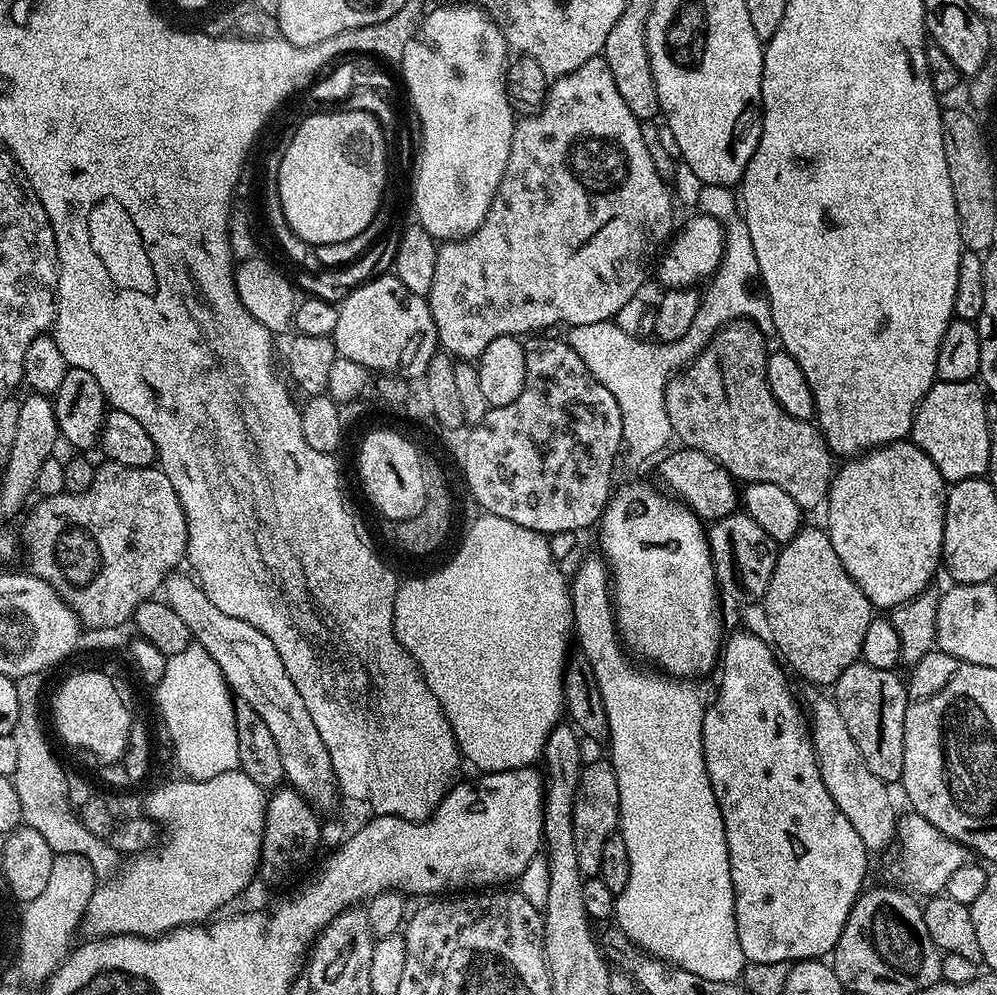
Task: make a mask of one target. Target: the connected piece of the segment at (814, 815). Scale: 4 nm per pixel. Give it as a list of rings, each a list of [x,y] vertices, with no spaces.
[[[736,632],[731,636],[732,633],[722,644],[724,673],[720,676],[720,689],[717,690],[713,700],[711,697],[710,703],[704,709],[704,761],[724,819],[726,842],[730,854],[730,878],[734,886],[734,914],[736,915],[738,942],[742,946],[744,959],[748,962],[789,963],[797,960],[819,960],[827,957],[836,947],[838,938],[846,926],[846,918],[850,910],[855,906],[856,899],[860,897],[861,892],[865,891],[864,879],[868,876],[870,853],[868,847],[862,842],[862,838],[858,838],[854,826],[850,826],[846,814],[838,810],[834,798],[830,798],[822,782],[822,774],[816,764],[816,751],[812,745],[812,730],[801,701],[792,693],[792,688],[788,685],[789,673],[781,657],[774,651],[773,645],[763,635],[760,637],[756,632]]]

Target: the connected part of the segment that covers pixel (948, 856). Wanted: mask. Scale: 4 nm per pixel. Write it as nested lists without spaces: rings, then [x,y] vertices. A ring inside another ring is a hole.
[[[915,814],[901,815],[896,826],[894,841],[896,861],[892,864],[892,876],[901,889],[915,894],[917,897],[931,898],[944,892],[946,882],[960,869],[970,863],[970,853],[966,846],[951,840],[938,830],[938,826],[930,826],[926,818]]]

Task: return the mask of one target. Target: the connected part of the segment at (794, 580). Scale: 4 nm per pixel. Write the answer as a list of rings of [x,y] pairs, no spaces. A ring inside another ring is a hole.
[[[801,527],[792,541],[781,547],[762,607],[764,616],[768,619],[767,635],[775,651],[782,657],[783,663],[793,673],[796,671],[798,675],[805,676],[809,685],[832,686],[842,674],[842,670],[846,670],[846,666],[861,659],[862,637],[866,634],[866,626],[870,626],[874,618],[874,609],[866,594],[862,594],[862,590],[850,578],[850,574],[846,574],[842,558],[838,558],[834,546],[830,546],[827,531],[823,527],[808,527]]]

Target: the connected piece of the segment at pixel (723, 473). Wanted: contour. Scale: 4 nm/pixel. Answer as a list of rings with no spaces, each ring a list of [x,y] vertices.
[[[683,446],[677,447],[677,449],[677,452],[669,451],[659,461],[659,463],[661,462],[661,482],[659,481],[659,483],[679,503],[685,504],[702,522],[721,520],[732,515],[733,512],[741,507],[742,492],[738,487],[738,481],[717,460],[702,454],[702,450],[694,450]]]

